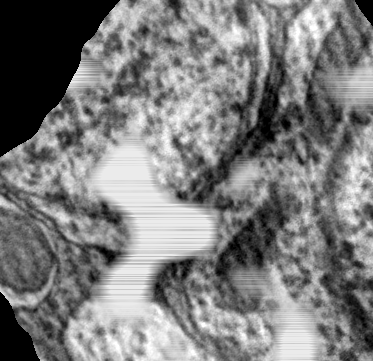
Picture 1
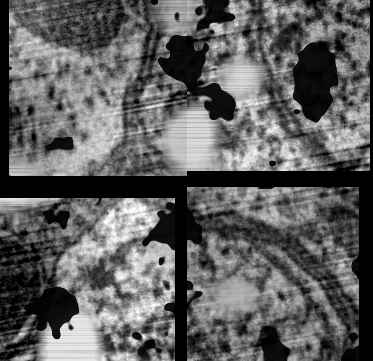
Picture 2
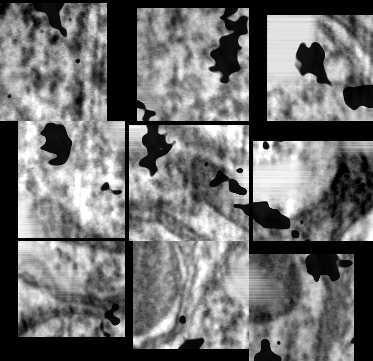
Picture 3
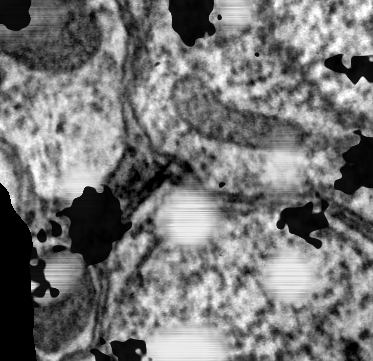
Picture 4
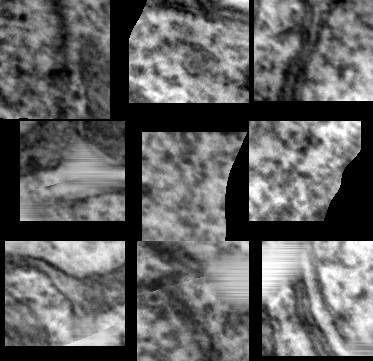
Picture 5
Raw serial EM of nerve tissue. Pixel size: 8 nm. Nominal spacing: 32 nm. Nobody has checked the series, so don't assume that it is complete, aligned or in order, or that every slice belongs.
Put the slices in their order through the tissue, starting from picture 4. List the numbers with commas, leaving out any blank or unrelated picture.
4, 3, 1, 5, 2

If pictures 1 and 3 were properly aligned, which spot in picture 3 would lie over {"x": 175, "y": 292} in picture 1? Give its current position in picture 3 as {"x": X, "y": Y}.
{"x": 359, "y": 168}

